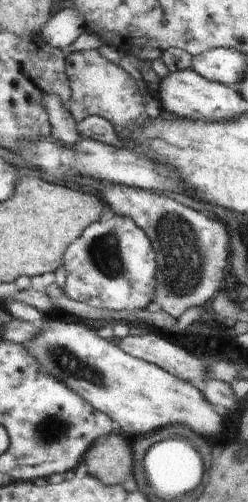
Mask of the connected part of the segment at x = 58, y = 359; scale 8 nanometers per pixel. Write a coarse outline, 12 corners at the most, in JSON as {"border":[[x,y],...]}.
{"border":[[50,318],[24,346],[127,438],[222,417],[195,384]]}

